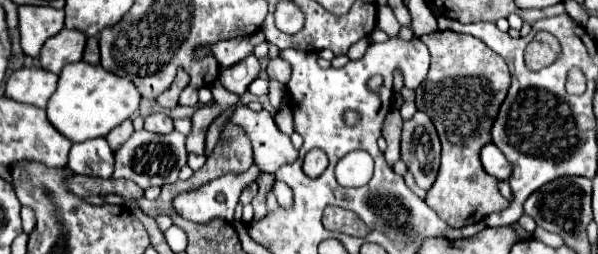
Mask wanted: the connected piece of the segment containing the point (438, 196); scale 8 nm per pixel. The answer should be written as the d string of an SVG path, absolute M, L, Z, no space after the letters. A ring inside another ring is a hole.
M437 30L421 36L421 40L429 48L431 68L425 82L415 90L415 102L433 120L443 146L441 168L425 202L451 228L463 228L509 206L497 188L499 180L483 170L479 152L491 142L491 126L507 96L511 76L503 58L475 36Z

